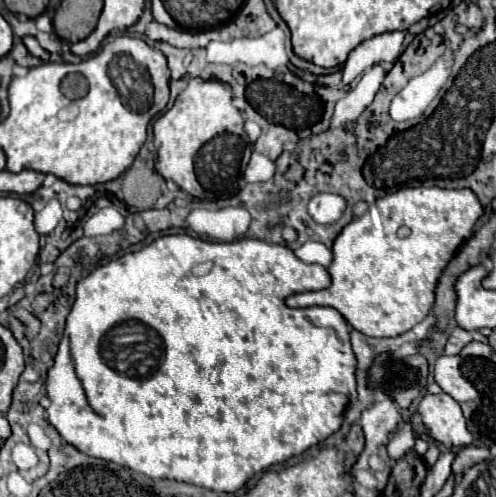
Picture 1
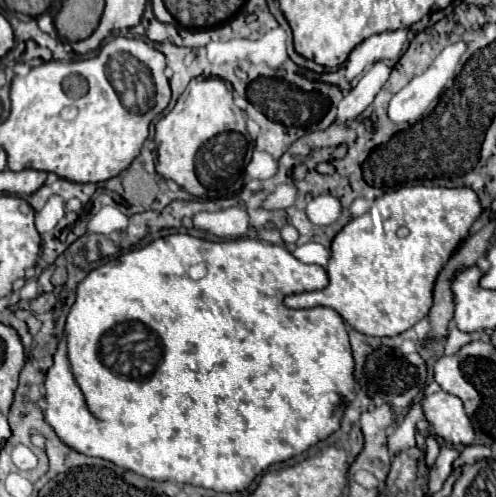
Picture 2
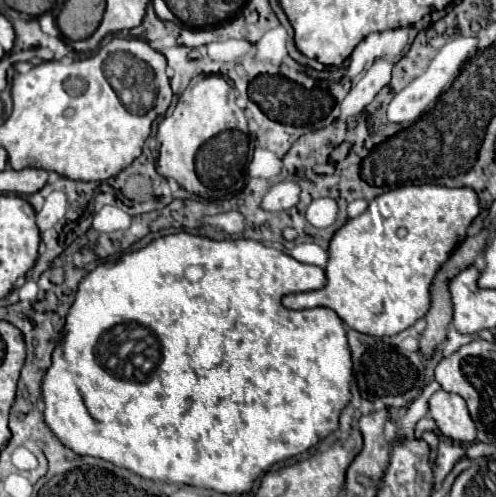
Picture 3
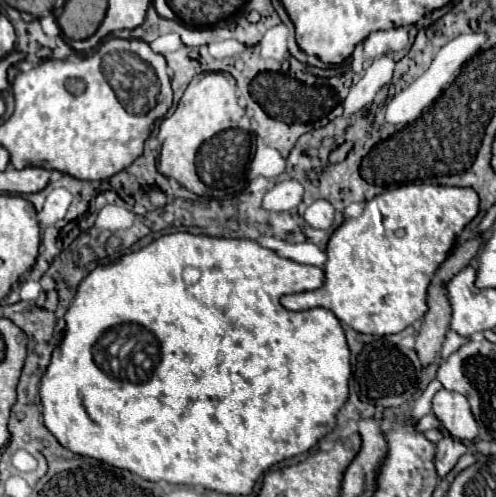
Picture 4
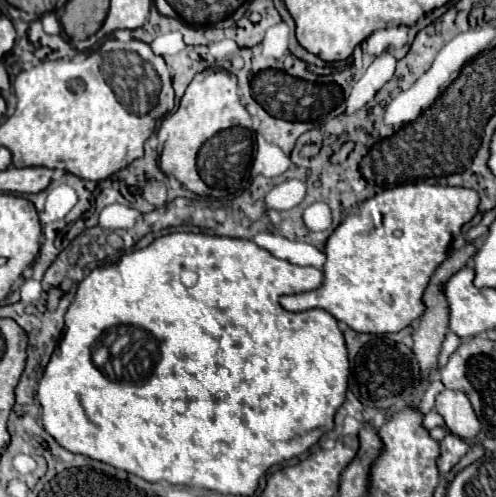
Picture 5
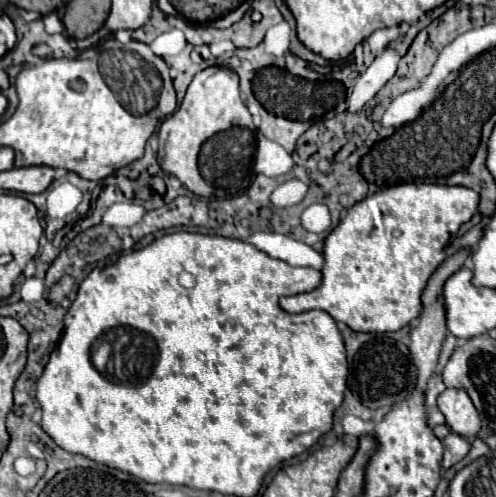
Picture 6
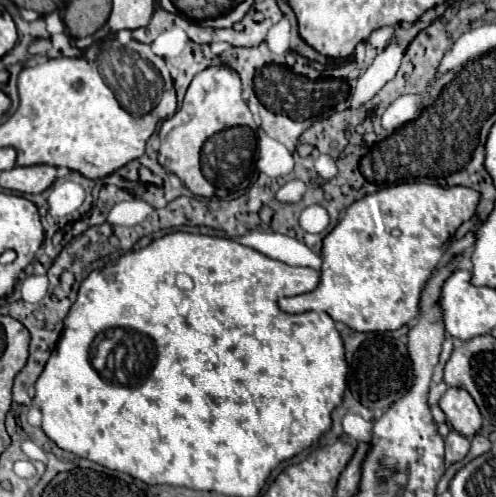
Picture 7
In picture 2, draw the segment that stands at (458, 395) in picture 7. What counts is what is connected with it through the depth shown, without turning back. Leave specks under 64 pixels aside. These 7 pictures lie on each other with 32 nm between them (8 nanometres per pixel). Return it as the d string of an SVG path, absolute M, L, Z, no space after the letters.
M436 392L424 402L426 420L432 424L432 434L452 446L468 446L474 442L472 422L464 412L458 396L448 392Z

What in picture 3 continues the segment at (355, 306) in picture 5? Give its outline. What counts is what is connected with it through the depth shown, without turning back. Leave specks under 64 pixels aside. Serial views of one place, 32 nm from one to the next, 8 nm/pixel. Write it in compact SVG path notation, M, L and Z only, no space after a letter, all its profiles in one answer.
M434 184L404 186L376 196L364 214L350 218L330 240L326 286L312 292L290 294L282 304L290 310L304 310L324 306L334 310L344 324L370 336L394 336L416 320L424 318L430 308L430 284L438 268L448 260L458 240L466 234L470 222L478 216L480 204L472 188L446 188Z

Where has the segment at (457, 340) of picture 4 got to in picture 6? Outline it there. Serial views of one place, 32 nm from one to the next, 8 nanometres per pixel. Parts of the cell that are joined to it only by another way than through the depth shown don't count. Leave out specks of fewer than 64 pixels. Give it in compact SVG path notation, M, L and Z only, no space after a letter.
M448 334L448 336L446 336L446 340L444 340L444 346L442 346L442 354L440 354L440 362L438 362L438 366L436 366L436 376L440 376L440 372L442 372L444 364L448 362L450 354L454 352L454 348L456 348L456 338L454 338L452 334Z

